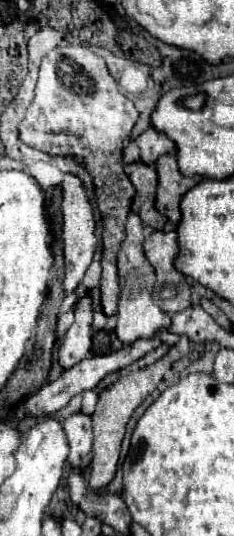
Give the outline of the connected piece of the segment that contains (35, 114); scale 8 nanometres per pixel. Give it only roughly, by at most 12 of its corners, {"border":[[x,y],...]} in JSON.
{"border":[[103,58],[41,60],[19,138],[89,170],[103,222],[101,306],[117,312],[117,250],[135,188],[137,122]]}

